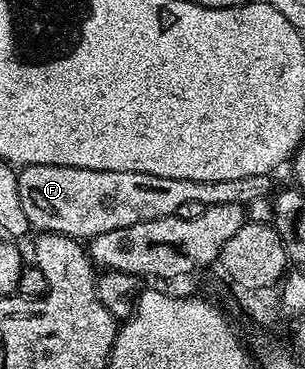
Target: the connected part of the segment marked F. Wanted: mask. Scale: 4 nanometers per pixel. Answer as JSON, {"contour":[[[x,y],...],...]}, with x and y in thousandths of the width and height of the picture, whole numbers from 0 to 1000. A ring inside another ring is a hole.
{"contour":[[[85,447],[56,472],[62,496],[62,553],[75,558],[75,583],[92,593],[98,612],[111,623],[138,631],[190,631],[256,648],[289,648],[311,637],[338,637],[351,626],[377,626],[390,615],[443,615],[443,604],[482,604],[495,593],[534,593],[577,583],[587,561],[603,561],[610,550],[666,550],[675,556],[715,556],[718,550],[770,550],[807,561],[830,539],[882,534],[898,520],[895,488],[885,472],[810,474],[810,485],[718,485],[715,491],[643,491],[639,485],[548,485],[534,474],[482,474],[456,463],[285,463],[259,453],[193,453],[190,447]]]}

